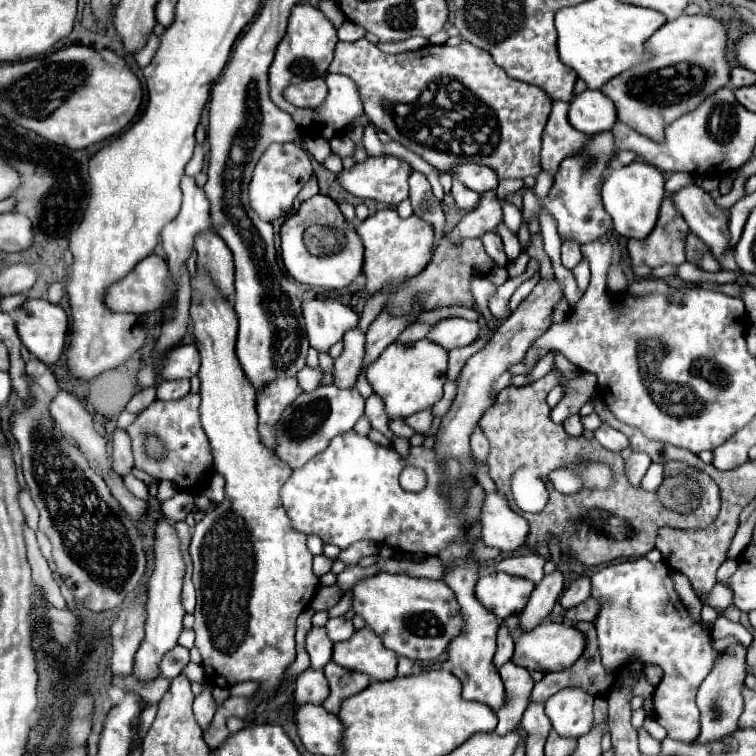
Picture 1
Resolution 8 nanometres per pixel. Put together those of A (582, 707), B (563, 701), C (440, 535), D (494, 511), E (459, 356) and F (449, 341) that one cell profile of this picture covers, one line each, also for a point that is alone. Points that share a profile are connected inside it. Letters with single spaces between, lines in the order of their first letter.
A B
C
D
E
F

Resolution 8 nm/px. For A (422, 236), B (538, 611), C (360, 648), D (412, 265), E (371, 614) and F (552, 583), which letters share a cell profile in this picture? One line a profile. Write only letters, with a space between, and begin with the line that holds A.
A D
B F
C
E

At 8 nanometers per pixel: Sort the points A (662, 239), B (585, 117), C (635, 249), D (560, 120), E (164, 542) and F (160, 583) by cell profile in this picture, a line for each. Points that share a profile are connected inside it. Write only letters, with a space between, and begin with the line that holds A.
A C
B
D
E F

